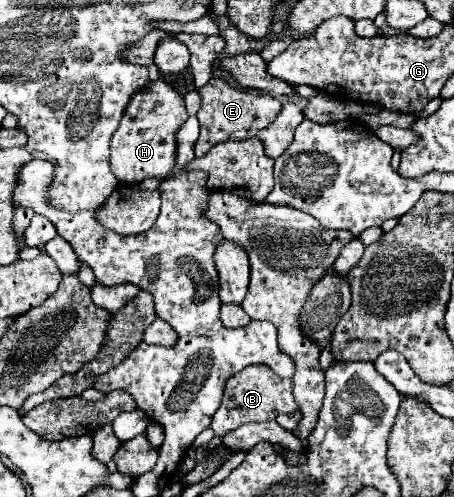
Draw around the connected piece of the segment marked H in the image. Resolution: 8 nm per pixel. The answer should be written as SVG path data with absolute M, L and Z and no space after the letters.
M150 80L144 90L132 96L110 140L110 168L114 176L126 184L140 184L152 176L166 178L176 166L176 134L186 120L184 98L166 80Z

